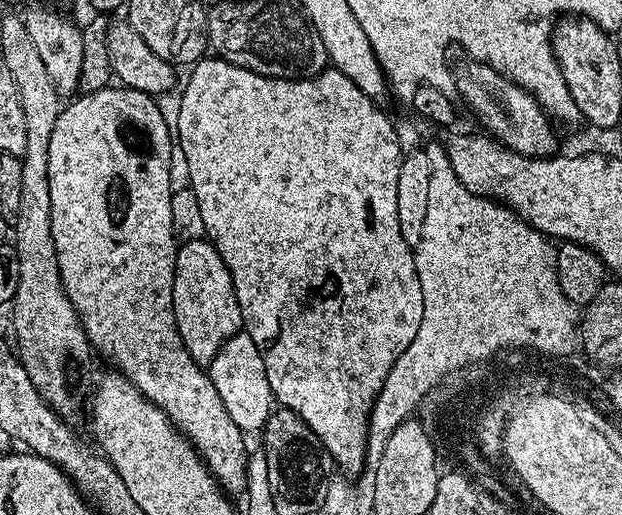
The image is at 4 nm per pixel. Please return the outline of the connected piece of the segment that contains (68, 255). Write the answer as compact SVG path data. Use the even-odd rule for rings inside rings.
M109 85L92 94L81 94L79 98L73 98L71 100L73 103L69 107L67 104L61 110L58 121L54 125L54 133L50 133L50 157L48 158L50 187L56 187L56 191L60 191L60 203L56 203L54 245L60 266L60 276L64 282L64 291L68 294L76 312L80 314L80 324L88 333L89 344L93 348L97 347L106 358L112 359L111 366L121 375L125 375L151 403L158 405L162 413L166 413L168 420L191 441L196 452L225 492L232 497L236 497L236 494L239 496L247 485L247 463L250 451L248 447L244 448L245 432L240 431L238 425L234 425L234 421L230 421L230 413L226 413L226 405L222 405L222 397L218 397L218 389L214 389L212 378L208 376L207 370L196 363L194 357L190 357L190 353L186 353L182 337L174 321L174 265L178 236L172 228L171 221L173 191L170 187L170 132L162 121L162 113L158 113L155 98L144 91L136 91L132 87ZM60 215L92 215L92 227L84 223L84 235L64 235L64 231L60 231Z

